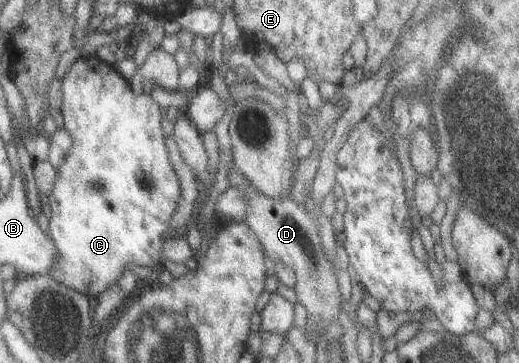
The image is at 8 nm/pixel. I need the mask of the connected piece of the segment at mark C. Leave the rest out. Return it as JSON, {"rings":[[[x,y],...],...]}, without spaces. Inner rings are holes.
{"rings":[[[95,54],[82,55],[72,61],[64,72],[60,89],[61,104],[59,110],[62,116],[62,123],[64,124],[63,130],[68,133],[72,145],[70,151],[66,153],[66,157],[64,161],[62,161],[60,167],[55,169],[55,177],[50,194],[43,199],[48,202],[48,207],[50,207],[50,218],[47,219],[46,234],[47,237],[52,240],[55,247],[54,264],[52,264],[52,268],[48,270],[48,276],[52,281],[69,287],[76,293],[81,293],[94,301],[98,293],[106,291],[106,287],[117,283],[122,273],[127,270],[127,266],[150,266],[156,269],[161,264],[162,242],[164,237],[170,233],[168,221],[170,221],[176,209],[176,204],[180,198],[180,189],[164,145],[160,106],[149,94],[144,94],[142,92],[139,95],[135,95],[132,93],[129,82],[124,78],[121,69],[114,68],[112,65],[99,60]]]}

